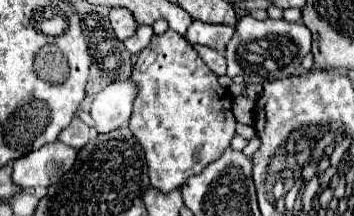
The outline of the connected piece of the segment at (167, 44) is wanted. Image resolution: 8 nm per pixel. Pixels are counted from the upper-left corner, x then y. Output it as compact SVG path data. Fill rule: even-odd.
M171 29L163 35L153 35L151 43L139 53L131 77L139 85L139 95L133 103L129 129L145 151L151 185L163 193L179 189L187 181L187 177L201 173L201 169L213 159L217 159L219 153L223 153L223 149L231 143L237 125L231 111L231 93L219 85L217 75L205 65L205 61L195 53L195 49Z

